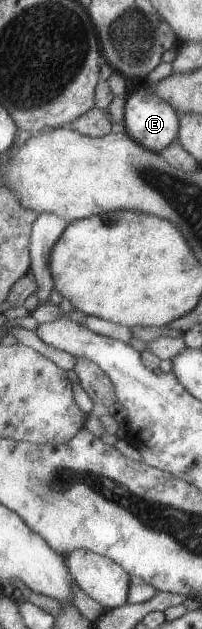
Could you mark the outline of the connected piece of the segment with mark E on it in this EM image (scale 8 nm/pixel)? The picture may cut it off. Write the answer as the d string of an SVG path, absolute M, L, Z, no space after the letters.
M145 81L131 91L124 101L124 129L132 140L143 146L145 149L159 153L166 145L172 143L178 134L179 122L178 113L167 103L164 102L151 88L145 85Z

